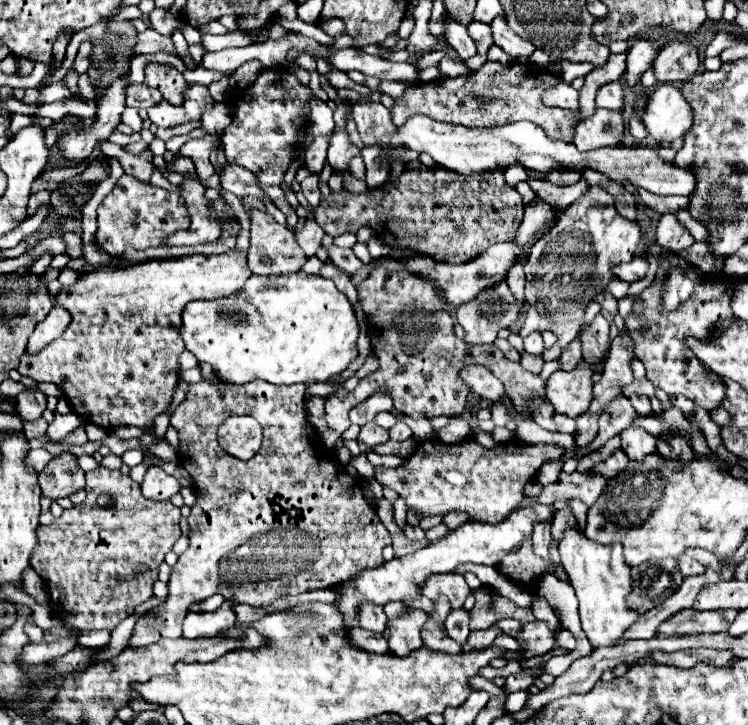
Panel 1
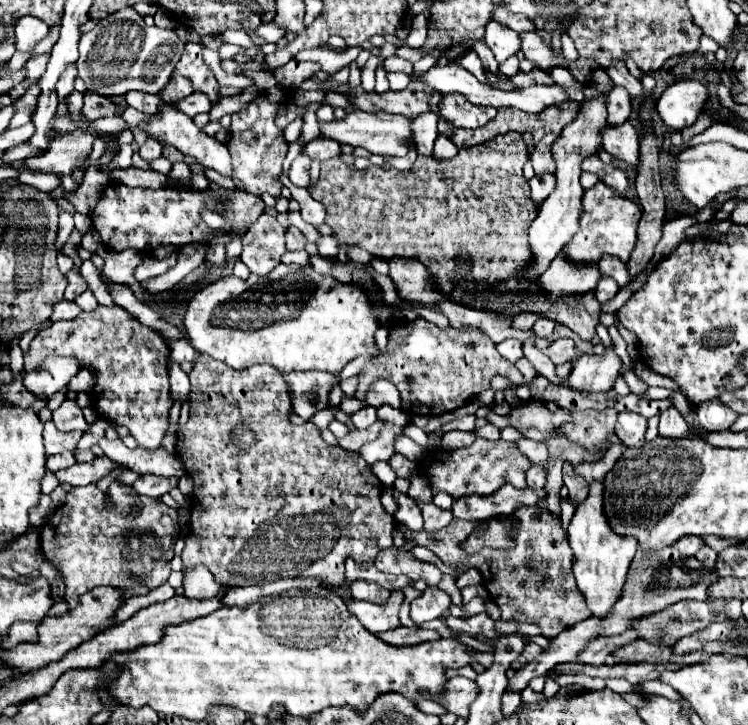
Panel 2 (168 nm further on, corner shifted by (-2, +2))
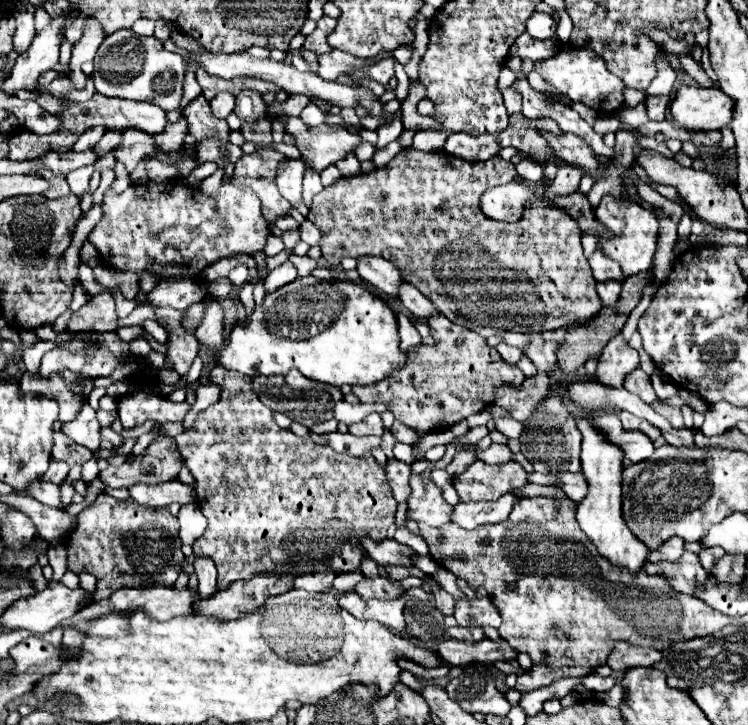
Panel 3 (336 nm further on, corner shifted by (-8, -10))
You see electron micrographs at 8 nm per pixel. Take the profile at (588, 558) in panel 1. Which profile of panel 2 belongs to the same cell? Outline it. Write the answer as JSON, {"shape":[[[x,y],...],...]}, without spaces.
{"shape":[[[592,482],[588,498],[576,506],[576,514],[572,516],[568,526],[570,546],[574,550],[574,576],[578,588],[586,596],[586,604],[592,614],[600,618],[606,616],[614,602],[622,596],[622,586],[626,582],[630,562],[638,550],[638,540],[634,540],[632,536],[618,536],[610,528],[602,504],[602,482]]]}

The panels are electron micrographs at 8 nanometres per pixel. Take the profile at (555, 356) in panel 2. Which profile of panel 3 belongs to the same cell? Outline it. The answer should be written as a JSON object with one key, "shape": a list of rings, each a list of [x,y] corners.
{"shape":[[[530,334],[530,346],[524,350],[524,354],[534,362],[534,366],[540,372],[552,372],[558,366],[558,342],[546,342],[540,334]]]}

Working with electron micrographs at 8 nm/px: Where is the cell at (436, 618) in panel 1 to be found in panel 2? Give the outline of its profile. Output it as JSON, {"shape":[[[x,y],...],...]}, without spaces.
{"shape":[[[428,586],[424,590],[424,596],[416,598],[412,602],[412,610],[410,610],[410,618],[420,624],[420,622],[426,622],[426,620],[434,620],[434,618],[440,618],[442,614],[448,612],[450,608],[450,596],[446,592],[442,592],[440,588],[436,586]]]}

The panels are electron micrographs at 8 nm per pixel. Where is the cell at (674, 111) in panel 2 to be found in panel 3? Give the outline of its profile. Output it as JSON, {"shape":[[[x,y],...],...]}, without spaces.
{"shape":[[[680,86],[670,104],[670,116],[690,132],[718,130],[732,120],[732,98],[714,86]]]}

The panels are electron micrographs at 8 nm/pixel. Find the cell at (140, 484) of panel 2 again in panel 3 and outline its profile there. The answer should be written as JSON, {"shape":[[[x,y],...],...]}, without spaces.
{"shape":[[[164,482],[154,486],[136,484],[136,488],[130,488],[130,498],[150,508],[164,508],[172,502],[178,502],[178,504],[196,502],[194,490],[182,482]]]}

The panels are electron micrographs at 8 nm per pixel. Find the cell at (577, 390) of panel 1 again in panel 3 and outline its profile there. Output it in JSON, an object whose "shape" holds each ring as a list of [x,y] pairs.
{"shape":[[[616,336],[608,342],[598,358],[596,380],[610,388],[622,388],[626,376],[638,368],[638,352],[630,348],[622,336]]]}

